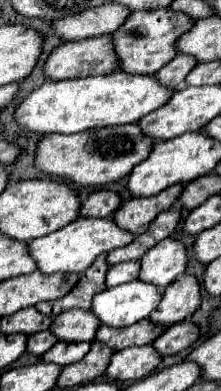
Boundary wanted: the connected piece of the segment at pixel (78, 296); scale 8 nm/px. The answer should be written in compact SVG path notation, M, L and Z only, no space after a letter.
M99 256L89 268L87 272L81 274L79 282L73 286L73 290L69 294L65 294L63 298L51 300L51 302L39 302L35 304L35 310L55 318L57 314L65 312L65 310L73 310L73 308L81 308L81 310L89 310L91 308L91 298L97 292L103 292L103 276L107 272L107 262L105 256Z

